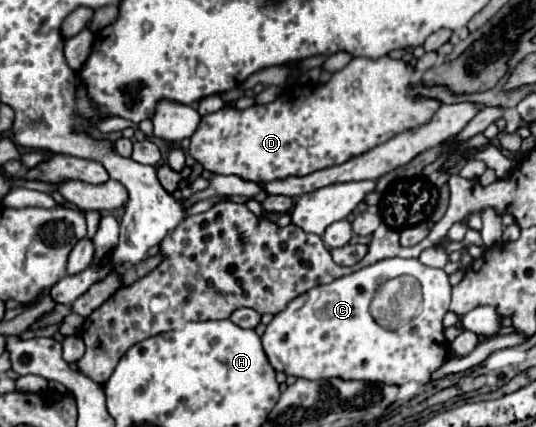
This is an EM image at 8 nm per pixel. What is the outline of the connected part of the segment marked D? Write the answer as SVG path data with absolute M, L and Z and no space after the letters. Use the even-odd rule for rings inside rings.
M382 56L378 60L352 58L348 66L334 72L330 82L316 88L292 86L284 90L274 102L262 106L250 106L246 110L222 108L214 114L202 118L198 130L190 138L188 154L204 166L204 170L222 176L238 176L242 180L272 182L288 176L308 176L312 172L344 164L352 156L362 156L364 152L376 148L376 144L388 142L392 136L404 130L416 130L438 112L442 102L438 98L410 96L410 74L414 68L404 60L394 60Z

